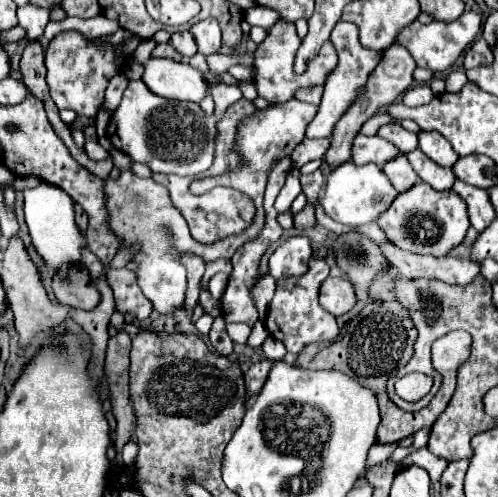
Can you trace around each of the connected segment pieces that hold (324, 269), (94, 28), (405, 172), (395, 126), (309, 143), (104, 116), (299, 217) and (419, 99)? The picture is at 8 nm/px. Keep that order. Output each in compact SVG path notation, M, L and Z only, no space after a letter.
M312 259L306 275L276 281L276 295L272 299L272 305L266 317L266 327L270 335L282 341L286 349L294 355L300 353L308 343L334 341L340 331L336 325L336 317L322 311L322 307L318 305L318 289L326 277L328 277L328 263L324 259Z
M102 13L92 17L92 19L78 19L78 17L64 17L62 21L50 19L46 29L44 29L44 37L50 41L60 31L68 31L68 29L78 29L84 37L96 39L96 37L116 33L120 29L120 25L116 25L116 21L108 21L108 17L104 17Z
M406 155L394 157L392 161L384 163L382 167L384 175L388 177L388 181L394 185L396 191L406 191L408 187L412 187L418 181L418 175L414 173L414 169L410 167Z
M390 123L390 125L382 125L378 129L378 135L384 137L386 141L390 141L392 145L396 145L400 149L400 153L410 153L418 147L418 137L416 133L406 131L400 123Z
M304 139L300 145L296 145L296 149L292 151L292 161L294 161L294 169L300 169L304 163L312 161L312 159L322 159L326 149L328 149L330 141L328 139Z
M99 109L95 118L95 127L98 137L103 137L106 135L107 126L111 119L111 113L104 111L104 109Z
M304 209L300 213L294 215L294 227L304 231L304 229L310 229L316 225L316 217L314 217L314 209Z
M414 85L412 89L406 91L404 95L404 103L408 107L418 107L418 105L426 105L430 99L432 99L432 91L428 85Z

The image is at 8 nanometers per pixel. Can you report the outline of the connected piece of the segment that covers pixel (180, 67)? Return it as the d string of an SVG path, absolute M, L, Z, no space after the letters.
M150 57L144 63L142 81L148 85L152 93L166 99L174 99L174 101L198 103L202 101L208 89L208 83L198 69L172 59Z

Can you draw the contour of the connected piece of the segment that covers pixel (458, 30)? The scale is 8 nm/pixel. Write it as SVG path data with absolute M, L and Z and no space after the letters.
M466 11L466 13L462 13L456 21L450 21L450 23L432 21L432 23L428 23L428 25L422 25L420 21L414 21L412 25L404 27L404 29L398 33L396 41L400 41L400 45L404 45L404 47L412 53L412 57L414 57L414 61L416 61L418 67L430 69L432 73L444 73L446 69L450 69L450 67L456 63L456 59L460 57L460 53L462 53L468 45L472 45L474 37L476 37L478 31L480 31L480 23L482 23L480 19L482 19L482 17L480 17L478 13Z

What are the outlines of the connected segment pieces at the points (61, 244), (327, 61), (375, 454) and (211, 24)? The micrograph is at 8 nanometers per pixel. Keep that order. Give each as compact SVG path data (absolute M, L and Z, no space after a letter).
M44 181L38 187L26 189L22 193L24 193L26 225L36 253L44 259L46 267L54 271L54 275L58 275L60 279L68 279L70 267L82 263L82 249L86 247L84 231L76 225L76 219L74 219L72 199L60 187Z
M284 19L276 21L270 29L268 29L268 35L266 39L258 45L256 53L254 53L254 69L256 69L256 89L258 89L258 95L264 97L266 101L272 101L272 103L284 103L284 101L290 101L294 91L298 87L306 87L306 85L322 85L328 77L328 73L336 67L338 59L336 59L336 51L332 47L332 43L328 41L322 49L320 49L320 57L318 61L314 63L314 73L304 73L304 75L294 75L292 71L292 63L294 63L294 55L300 47L300 39L296 35L296 29L294 29L294 23L288 23Z
M376 443L376 445L372 445L372 449L368 451L368 467L376 465L376 463L380 463L380 461L386 461L386 459L394 453L396 447L398 447L396 443L390 443L390 445Z
M204 19L200 23L194 23L190 33L194 35L194 41L198 45L198 51L202 55L212 55L218 53L220 49L220 27L216 19Z

